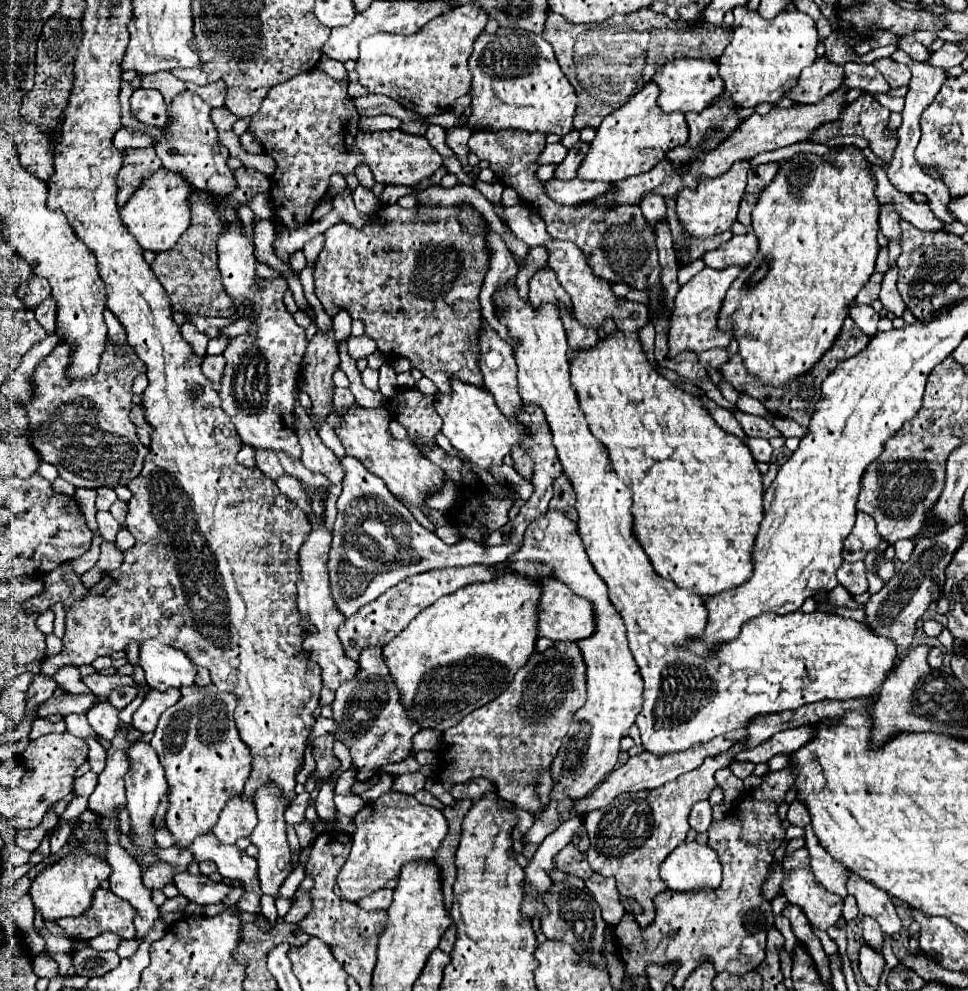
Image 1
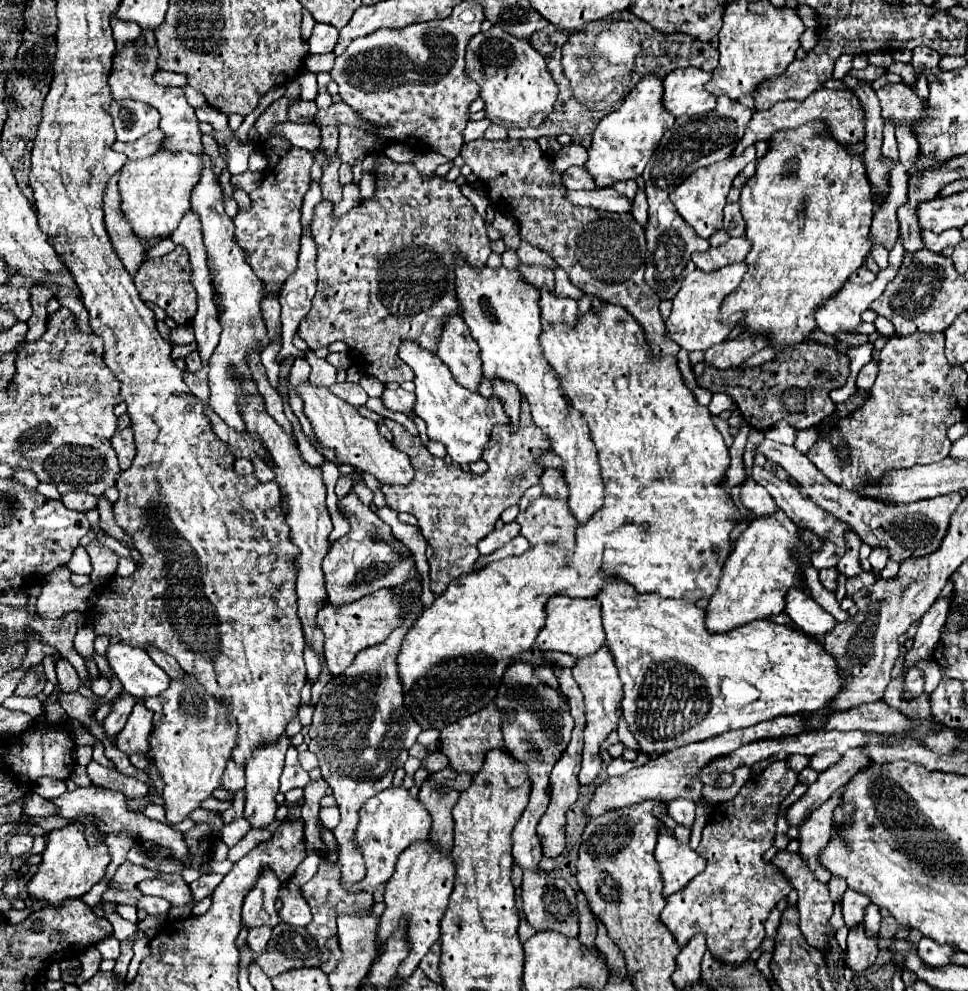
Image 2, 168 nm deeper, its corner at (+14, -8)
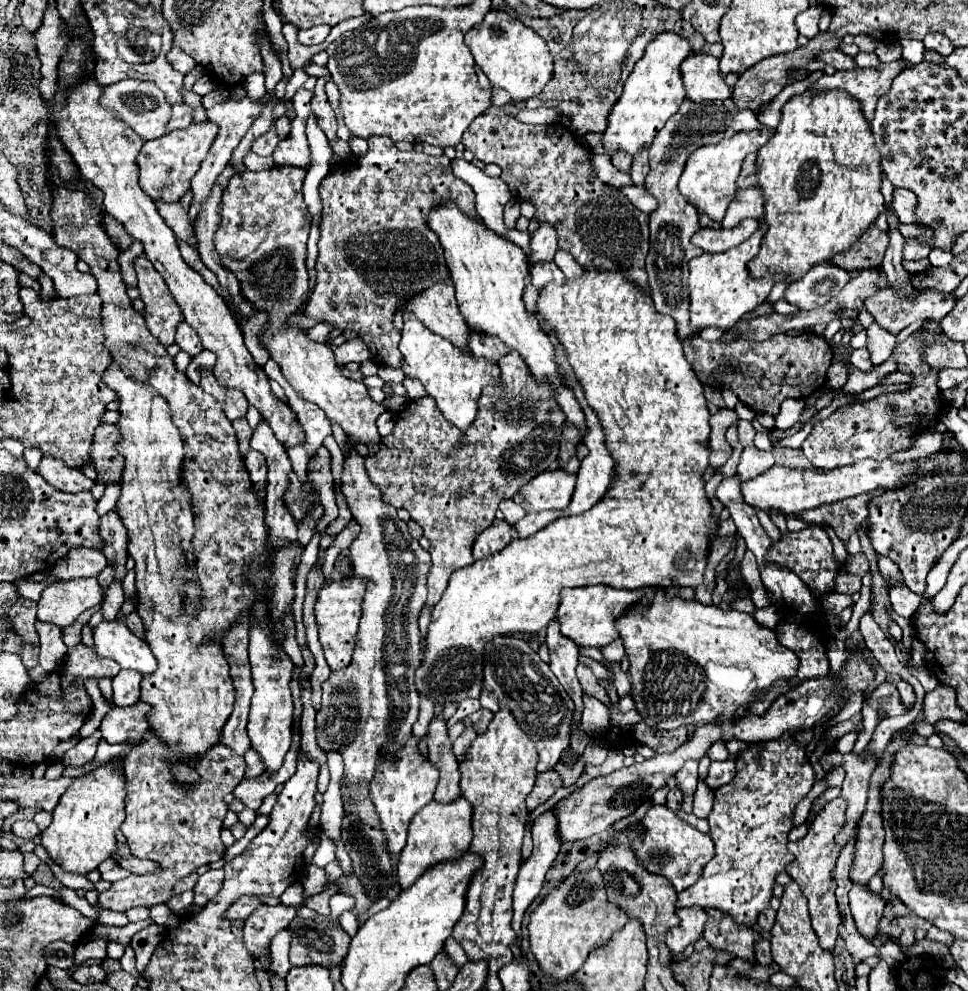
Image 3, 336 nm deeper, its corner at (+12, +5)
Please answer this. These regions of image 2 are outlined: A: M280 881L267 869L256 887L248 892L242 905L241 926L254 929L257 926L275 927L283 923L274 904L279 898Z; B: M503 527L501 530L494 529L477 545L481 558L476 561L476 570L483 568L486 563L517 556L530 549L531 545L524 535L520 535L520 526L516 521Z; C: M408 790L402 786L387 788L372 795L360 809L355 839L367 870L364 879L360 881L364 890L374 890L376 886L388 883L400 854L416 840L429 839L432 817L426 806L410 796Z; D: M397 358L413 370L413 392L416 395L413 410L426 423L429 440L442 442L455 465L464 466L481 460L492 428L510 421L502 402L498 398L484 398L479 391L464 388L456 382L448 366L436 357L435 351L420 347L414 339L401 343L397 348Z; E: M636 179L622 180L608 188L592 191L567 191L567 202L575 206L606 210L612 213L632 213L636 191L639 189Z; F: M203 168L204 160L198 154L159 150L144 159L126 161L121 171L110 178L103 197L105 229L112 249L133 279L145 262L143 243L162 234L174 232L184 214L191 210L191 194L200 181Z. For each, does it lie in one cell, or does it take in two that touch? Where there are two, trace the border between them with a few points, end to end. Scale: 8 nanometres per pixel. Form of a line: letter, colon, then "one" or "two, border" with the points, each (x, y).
A: one
B: two, border (519, 535), (517, 534), (491, 553), (481, 556)
C: one
D: one
E: two, border (611, 188), (622, 194), (632, 201)
F: two, border (119, 173), (117, 184), (120, 208), (142, 244)

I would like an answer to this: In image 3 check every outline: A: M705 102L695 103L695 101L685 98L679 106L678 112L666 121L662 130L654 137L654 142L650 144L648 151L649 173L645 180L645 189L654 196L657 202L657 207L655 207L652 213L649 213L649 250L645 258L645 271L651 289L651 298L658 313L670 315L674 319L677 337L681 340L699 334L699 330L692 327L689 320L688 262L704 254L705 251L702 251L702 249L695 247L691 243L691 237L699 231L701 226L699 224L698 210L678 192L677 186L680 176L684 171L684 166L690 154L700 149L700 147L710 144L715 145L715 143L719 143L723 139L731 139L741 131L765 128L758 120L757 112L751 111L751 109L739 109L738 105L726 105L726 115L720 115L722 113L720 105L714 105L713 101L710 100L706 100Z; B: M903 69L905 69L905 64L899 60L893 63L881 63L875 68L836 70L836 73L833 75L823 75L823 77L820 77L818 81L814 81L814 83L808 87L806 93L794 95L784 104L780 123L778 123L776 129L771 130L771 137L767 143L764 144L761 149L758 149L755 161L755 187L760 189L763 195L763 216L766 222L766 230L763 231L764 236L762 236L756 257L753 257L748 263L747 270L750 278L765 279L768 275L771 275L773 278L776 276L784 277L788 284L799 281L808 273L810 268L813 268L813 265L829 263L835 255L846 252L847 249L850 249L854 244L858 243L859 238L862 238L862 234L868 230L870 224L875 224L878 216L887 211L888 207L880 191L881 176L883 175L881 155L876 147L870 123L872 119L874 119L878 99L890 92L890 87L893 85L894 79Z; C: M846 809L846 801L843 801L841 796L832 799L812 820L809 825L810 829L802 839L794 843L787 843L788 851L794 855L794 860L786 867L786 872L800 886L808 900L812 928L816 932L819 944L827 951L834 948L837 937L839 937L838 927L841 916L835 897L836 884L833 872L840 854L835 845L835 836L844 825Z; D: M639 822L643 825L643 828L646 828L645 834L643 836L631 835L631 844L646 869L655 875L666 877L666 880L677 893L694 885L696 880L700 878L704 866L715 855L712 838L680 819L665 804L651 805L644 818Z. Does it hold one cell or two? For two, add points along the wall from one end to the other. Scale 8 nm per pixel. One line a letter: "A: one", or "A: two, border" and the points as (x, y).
A: one
B: two, border (807, 93), (813, 94), (833, 89), (847, 92), (859, 104), (862, 115), (870, 122)
C: one
D: one

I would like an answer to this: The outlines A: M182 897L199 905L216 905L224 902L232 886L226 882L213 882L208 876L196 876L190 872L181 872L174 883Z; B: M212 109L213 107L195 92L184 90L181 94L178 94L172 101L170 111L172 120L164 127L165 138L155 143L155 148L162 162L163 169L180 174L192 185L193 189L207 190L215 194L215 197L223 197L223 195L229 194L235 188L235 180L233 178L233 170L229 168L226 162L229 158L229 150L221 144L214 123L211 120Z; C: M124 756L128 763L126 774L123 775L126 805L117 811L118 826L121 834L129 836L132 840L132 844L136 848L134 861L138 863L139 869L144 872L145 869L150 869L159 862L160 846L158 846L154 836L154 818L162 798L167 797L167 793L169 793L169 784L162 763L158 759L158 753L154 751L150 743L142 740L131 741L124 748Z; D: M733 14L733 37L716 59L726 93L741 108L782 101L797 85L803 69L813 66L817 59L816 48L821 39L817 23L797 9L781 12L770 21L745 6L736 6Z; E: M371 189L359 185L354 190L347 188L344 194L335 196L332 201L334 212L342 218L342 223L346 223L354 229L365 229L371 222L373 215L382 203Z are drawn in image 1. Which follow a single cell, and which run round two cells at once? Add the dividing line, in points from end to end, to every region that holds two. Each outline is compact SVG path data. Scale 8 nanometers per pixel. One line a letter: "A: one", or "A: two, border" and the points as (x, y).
A: one
B: one
C: two, border (126, 806), (131, 826), (130, 836)
D: one
E: two, border (352, 189), (350, 192), (353, 205), (362, 214), (369, 216)

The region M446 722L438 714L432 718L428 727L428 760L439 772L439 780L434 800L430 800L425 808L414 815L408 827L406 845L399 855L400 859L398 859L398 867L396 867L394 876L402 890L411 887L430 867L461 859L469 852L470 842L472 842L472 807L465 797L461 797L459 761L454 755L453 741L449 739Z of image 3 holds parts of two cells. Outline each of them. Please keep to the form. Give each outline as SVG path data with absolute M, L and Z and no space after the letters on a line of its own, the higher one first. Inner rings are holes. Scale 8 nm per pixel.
M440 714L432 718L428 727L427 748L431 765L439 772L439 780L435 789L434 801L452 804L460 800L459 761L453 752L453 741L449 739L447 721Z
M460 797L460 800L453 801L452 804L430 800L425 808L416 813L408 827L406 845L399 855L394 876L401 889L411 887L430 867L465 856L473 838L471 822L472 807L465 797Z

